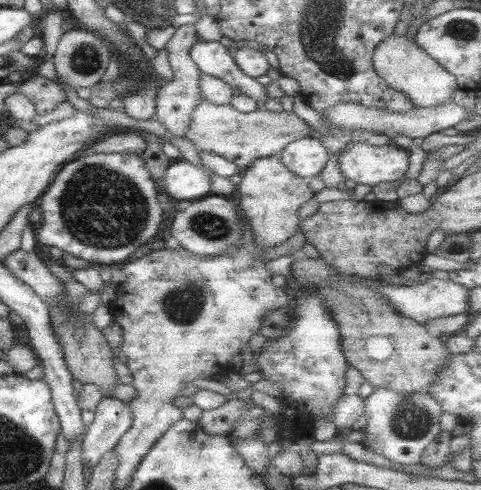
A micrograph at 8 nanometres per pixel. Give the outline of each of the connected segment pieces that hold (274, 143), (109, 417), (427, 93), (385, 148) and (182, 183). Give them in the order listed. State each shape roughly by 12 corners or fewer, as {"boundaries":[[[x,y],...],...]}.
{"boundaries":[[[202,98],[186,140],[244,170],[311,137],[294,112]],[[103,398],[81,440],[94,468],[131,427],[130,404]],[[394,33],[373,54],[386,84],[415,108],[459,88],[413,39]],[[391,143],[346,145],[344,178],[370,187],[408,171],[411,154]],[[172,161],[163,178],[166,195],[202,198],[212,188],[208,172]]]}

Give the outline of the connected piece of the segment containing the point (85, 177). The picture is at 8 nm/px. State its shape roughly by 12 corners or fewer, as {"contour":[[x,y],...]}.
{"contour":[[145,161],[66,163],[35,204],[37,244],[122,263],[164,212]]}

